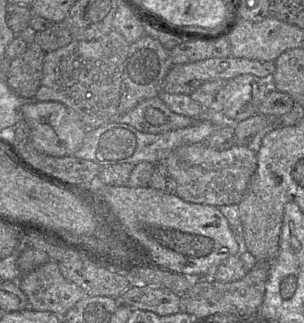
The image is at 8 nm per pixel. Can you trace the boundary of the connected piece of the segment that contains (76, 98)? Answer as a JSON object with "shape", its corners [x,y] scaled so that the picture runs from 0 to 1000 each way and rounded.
{"shape":[[[365,93],[326,121],[240,124],[211,146],[148,164],[138,245],[112,307],[197,316],[237,334],[283,399],[375,375],[424,146],[428,133],[391,99]]]}

